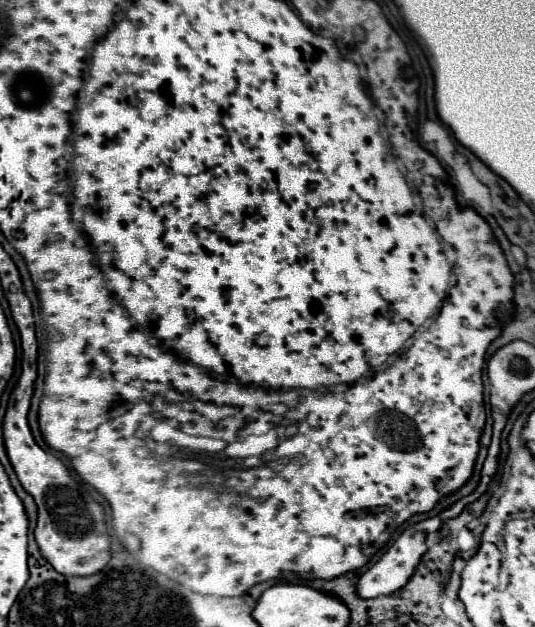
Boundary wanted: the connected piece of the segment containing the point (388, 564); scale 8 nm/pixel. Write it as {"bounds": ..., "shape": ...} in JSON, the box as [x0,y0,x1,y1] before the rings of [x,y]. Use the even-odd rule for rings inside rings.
{"bounds":[356,475,490,599],"shape":[[[482,475],[480,477],[480,483],[478,483],[478,487],[470,493],[470,495],[466,495],[466,497],[462,497],[462,499],[458,499],[454,505],[450,505],[448,509],[444,509],[444,511],[440,511],[438,515],[434,515],[434,517],[428,517],[426,521],[420,521],[420,523],[416,523],[416,525],[412,525],[412,527],[408,527],[396,541],[394,541],[394,545],[378,559],[378,563],[374,563],[360,579],[358,579],[358,583],[356,583],[356,593],[358,593],[358,597],[362,597],[362,599],[374,599],[374,597],[380,597],[380,595],[390,595],[390,593],[394,593],[394,591],[398,591],[400,587],[404,587],[406,583],[408,583],[408,579],[412,577],[412,573],[414,573],[414,569],[416,569],[416,565],[420,563],[420,557],[426,553],[426,545],[424,545],[424,535],[428,533],[428,531],[438,531],[440,527],[442,527],[442,523],[446,521],[446,519],[452,519],[452,517],[458,517],[460,513],[462,513],[462,509],[468,505],[468,503],[472,503],[472,501],[476,501],[484,491],[486,491],[486,487],[488,487],[488,483],[490,483],[490,477],[488,475]]]}

